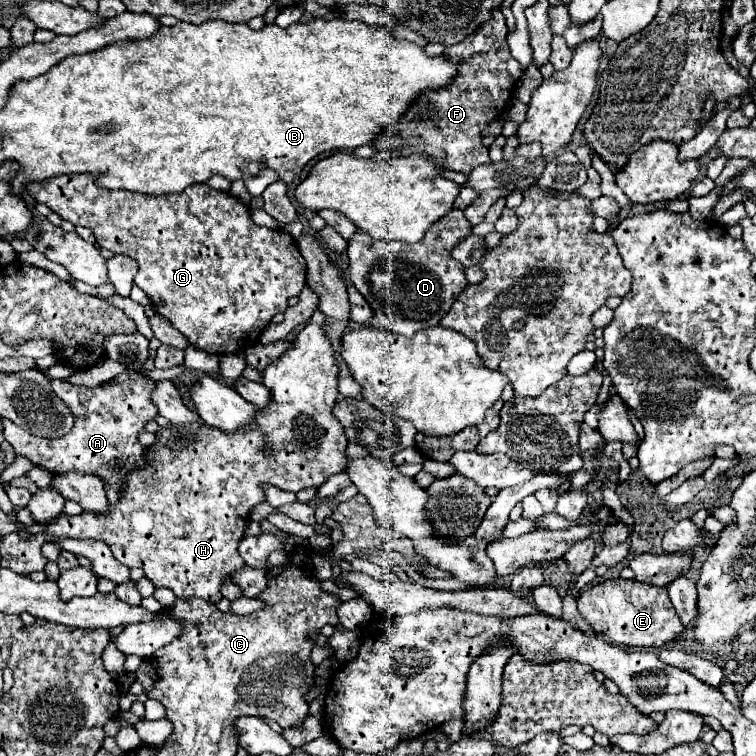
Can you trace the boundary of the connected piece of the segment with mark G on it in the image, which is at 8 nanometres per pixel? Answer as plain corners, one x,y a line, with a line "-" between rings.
76,174
76,180
44,180
44,182
32,182
28,184
28,192
42,204
48,204
54,212
58,212
64,220
70,220
76,226
86,226
94,232
96,236
96,244
100,248
108,248
112,252
126,252
128,256
132,256
140,266
138,273
134,278
134,283
138,284
152,300
154,310
164,316
166,320
172,322
172,326
176,330
180,330
188,342
194,348
200,348
208,354
234,354
234,352
242,352
250,346
254,346
254,342
260,338
260,334
264,332
264,328
270,324
272,316
278,312
284,312
288,308
288,298
298,296
306,284
306,262
298,252
296,240
292,236
288,236
284,230
270,230
264,226
256,226
250,220
250,208
246,204
242,204
238,198
234,198
228,192
220,192
210,188
208,184
194,184
188,186
182,194
160,194
160,196
152,196
152,194
136,194
136,192
128,192
128,190
102,190
98,186
94,186
94,176
92,174

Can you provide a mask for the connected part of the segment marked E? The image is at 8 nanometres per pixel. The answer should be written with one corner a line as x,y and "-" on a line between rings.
610,578
590,586
588,590
580,592
578,610
594,628
594,632
602,634
614,644
658,648
684,634
684,624
670,602
668,590
656,588
654,584
640,584
638,580

